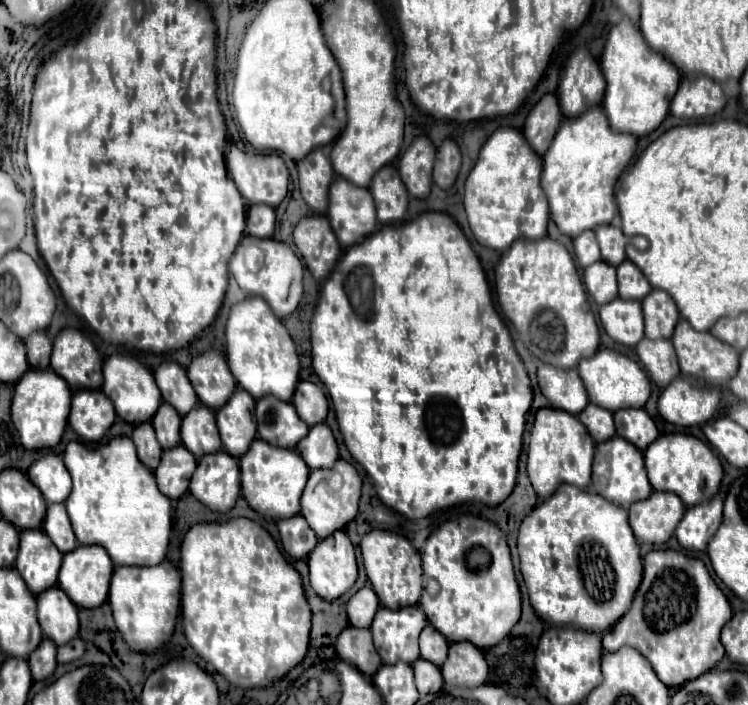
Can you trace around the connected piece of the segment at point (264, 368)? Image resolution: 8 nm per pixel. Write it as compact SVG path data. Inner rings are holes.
M250 296L232 308L226 324L226 360L236 382L254 400L266 394L272 394L282 400L292 398L300 370L296 346L284 324L274 316L270 306L262 302L262 298Z

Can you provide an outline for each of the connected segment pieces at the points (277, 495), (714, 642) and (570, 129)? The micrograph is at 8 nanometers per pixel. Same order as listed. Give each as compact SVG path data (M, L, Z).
M256 438L250 450L240 458L240 472L242 496L246 498L252 510L272 520L292 518L300 514L300 496L306 486L310 468L306 466L306 462L302 462L302 458L298 458L296 450L282 450Z
M652 550L644 558L644 578L630 612L602 636L606 652L634 646L650 660L666 686L682 686L712 670L724 656L720 630L732 618L724 592L716 586L706 566L676 550Z
M602 106L590 108L578 118L568 118L554 138L554 146L542 156L542 190L550 204L550 216L564 236L576 238L584 230L594 230L602 224L612 224L618 216L616 190L618 182L632 162L638 140L632 134L610 130Z

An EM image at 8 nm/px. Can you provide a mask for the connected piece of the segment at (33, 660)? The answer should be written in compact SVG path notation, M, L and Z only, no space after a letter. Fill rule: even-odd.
M44 638L42 646L38 646L38 650L34 650L34 654L30 654L28 664L30 664L32 680L48 678L56 668L56 646L54 646L54 642L50 642L50 638Z

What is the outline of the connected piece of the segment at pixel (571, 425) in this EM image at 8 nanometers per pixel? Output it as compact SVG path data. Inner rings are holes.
M540 408L530 432L528 446L528 476L536 494L546 500L554 494L560 482L570 482L578 488L588 488L591 482L591 470L594 457L594 440L586 434L582 422L576 416L566 414L564 410Z

